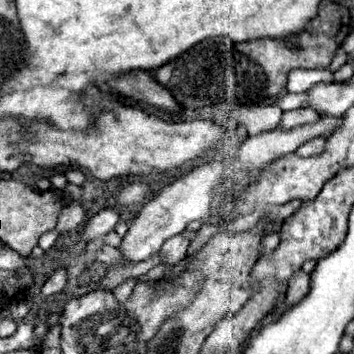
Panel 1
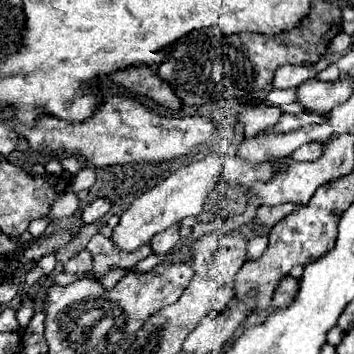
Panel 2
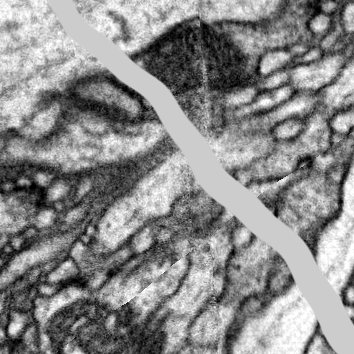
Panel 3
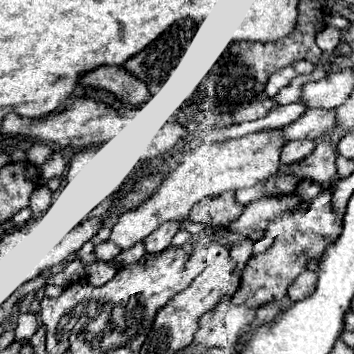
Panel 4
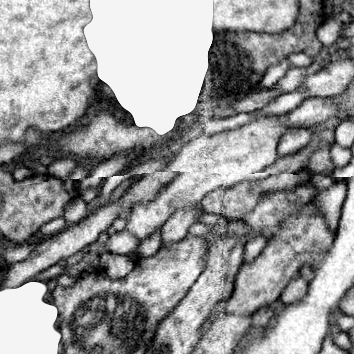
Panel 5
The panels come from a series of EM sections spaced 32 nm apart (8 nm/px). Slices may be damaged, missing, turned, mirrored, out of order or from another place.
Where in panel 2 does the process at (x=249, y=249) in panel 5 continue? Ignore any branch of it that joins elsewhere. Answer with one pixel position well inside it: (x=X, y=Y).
(x=257, y=246)

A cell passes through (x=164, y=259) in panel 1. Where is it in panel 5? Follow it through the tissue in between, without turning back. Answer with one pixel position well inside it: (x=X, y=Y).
(x=184, y=218)

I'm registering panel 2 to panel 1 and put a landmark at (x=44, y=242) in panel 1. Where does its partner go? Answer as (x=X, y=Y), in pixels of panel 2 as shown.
(x=34, y=227)

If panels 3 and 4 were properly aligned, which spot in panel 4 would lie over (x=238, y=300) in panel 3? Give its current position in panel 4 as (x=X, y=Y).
(x=252, y=302)

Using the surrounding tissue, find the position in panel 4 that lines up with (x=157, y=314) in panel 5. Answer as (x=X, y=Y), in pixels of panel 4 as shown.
(x=158, y=303)

